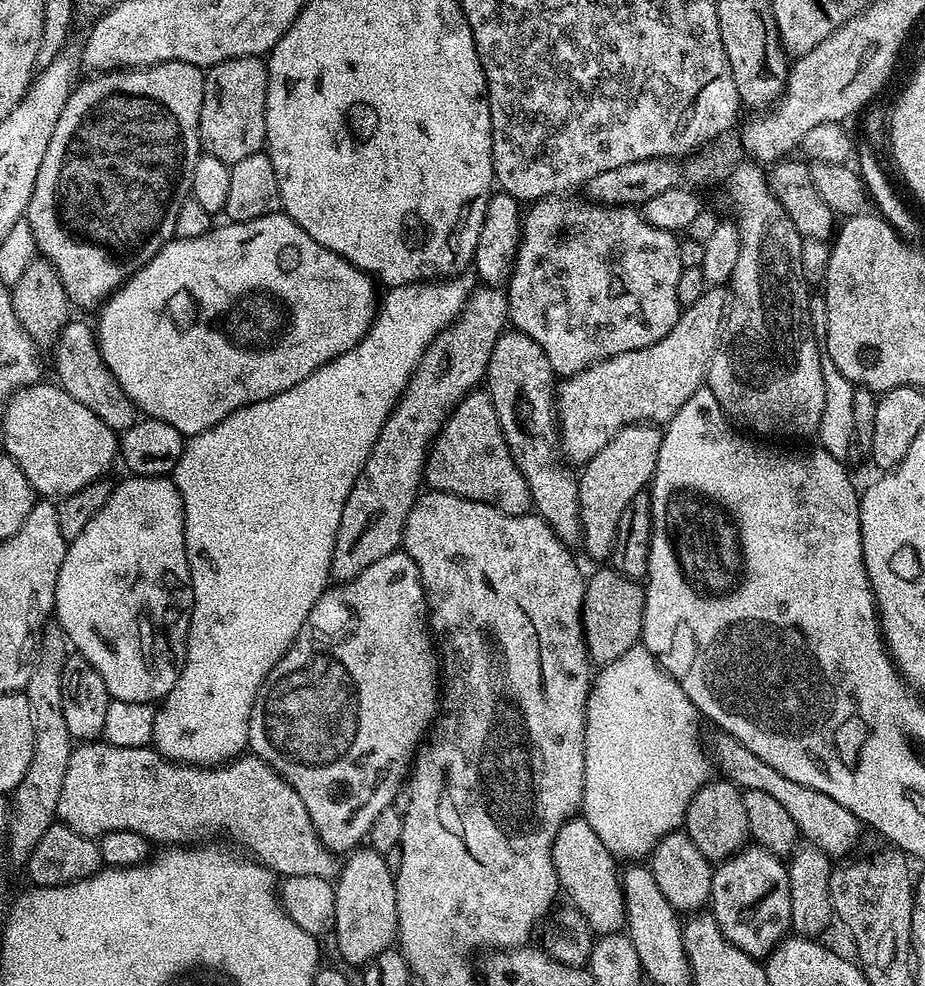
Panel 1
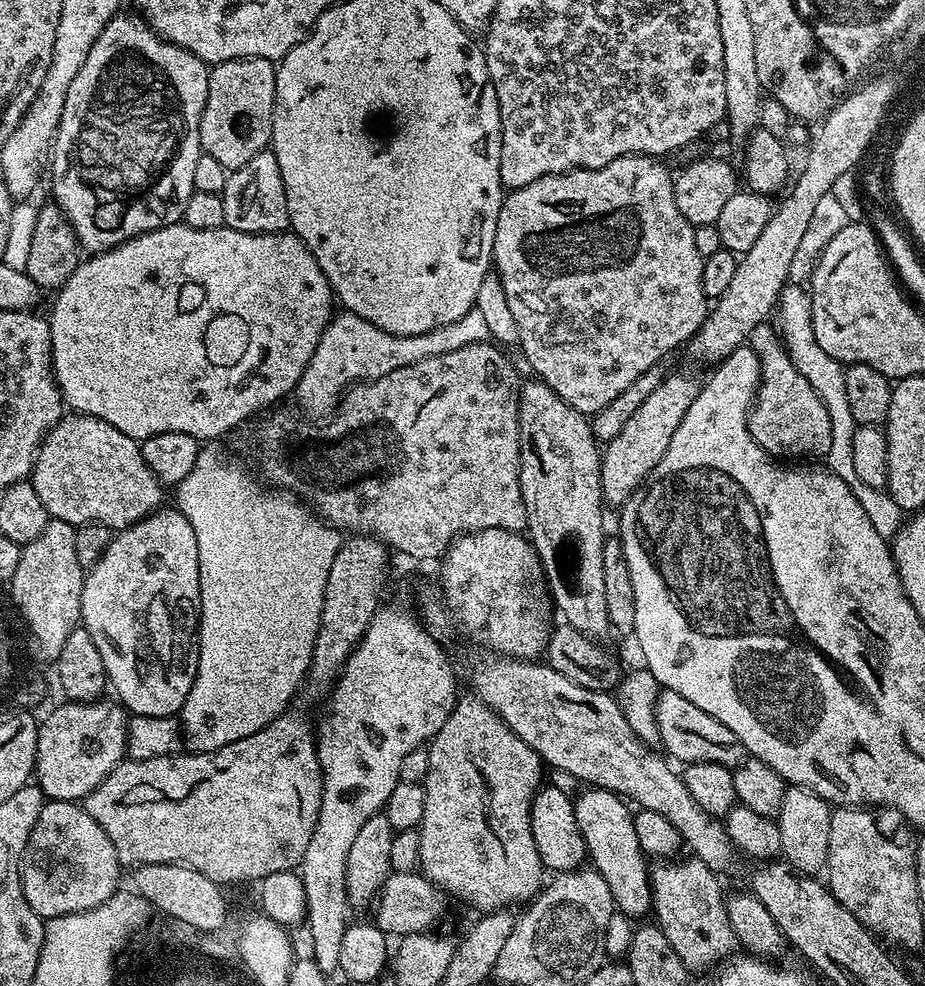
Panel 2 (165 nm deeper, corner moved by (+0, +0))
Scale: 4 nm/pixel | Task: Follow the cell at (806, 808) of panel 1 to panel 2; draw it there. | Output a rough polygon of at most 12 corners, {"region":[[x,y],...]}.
{"region":[[682,694],[657,695],[663,751],[684,766],[735,769],[744,747]]}

